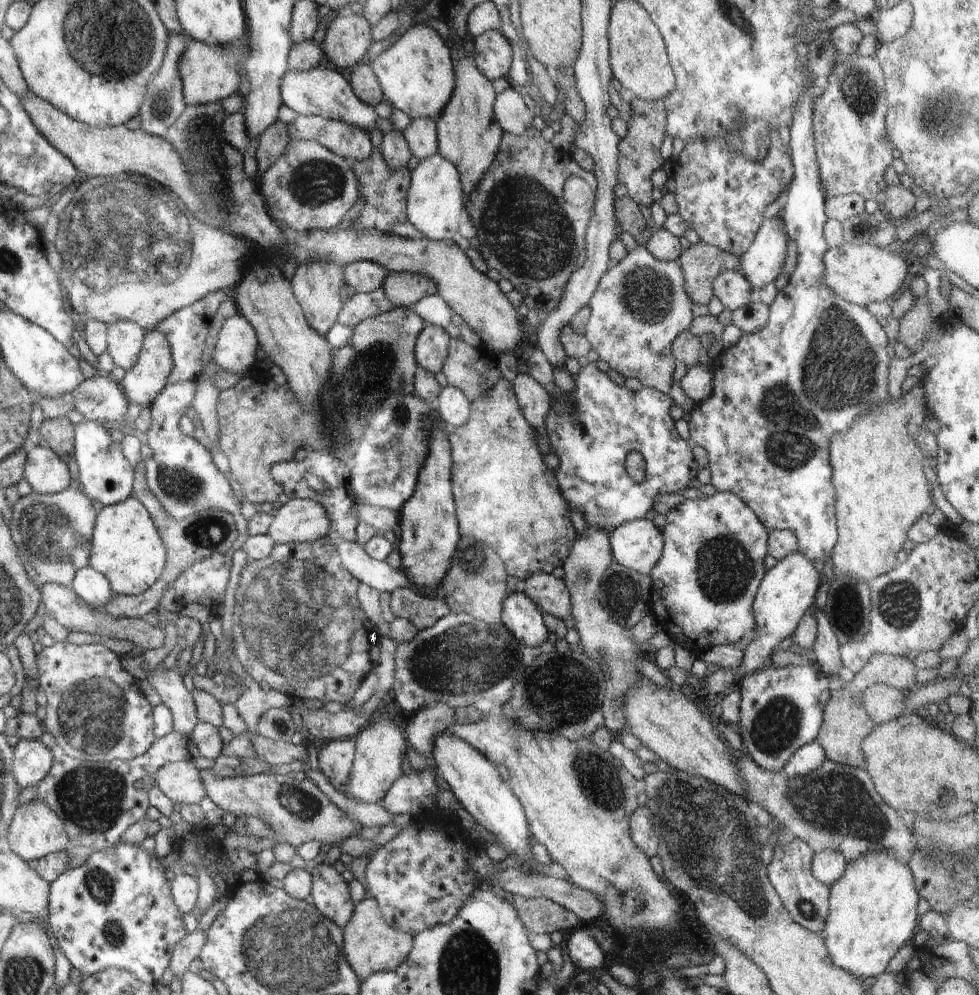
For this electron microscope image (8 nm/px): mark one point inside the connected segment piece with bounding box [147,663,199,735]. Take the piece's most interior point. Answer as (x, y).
(175, 692)

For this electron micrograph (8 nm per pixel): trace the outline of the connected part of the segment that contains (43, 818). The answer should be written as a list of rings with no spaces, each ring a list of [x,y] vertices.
[[[34,799],[21,804],[16,811],[13,823],[10,824],[9,845],[12,852],[24,860],[39,860],[43,856],[67,850],[69,836],[66,826],[56,812],[42,799]]]

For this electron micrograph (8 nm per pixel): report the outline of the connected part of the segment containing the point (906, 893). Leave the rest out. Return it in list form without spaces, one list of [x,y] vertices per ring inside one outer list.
[[[870,851],[847,863],[844,874],[829,889],[829,913],[822,935],[832,962],[861,979],[881,975],[896,952],[919,929],[916,908],[920,897],[911,868],[890,851]]]

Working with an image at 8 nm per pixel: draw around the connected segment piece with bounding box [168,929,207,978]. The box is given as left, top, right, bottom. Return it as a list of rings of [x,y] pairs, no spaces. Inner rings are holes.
[[[196,929],[186,934],[171,950],[172,958],[168,967],[171,968],[174,977],[182,978],[192,961],[199,957],[200,951],[206,942],[206,935],[206,931]]]

